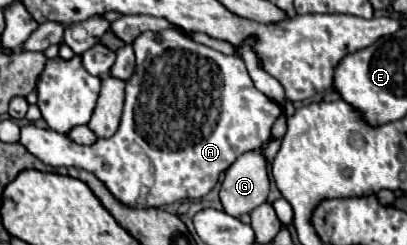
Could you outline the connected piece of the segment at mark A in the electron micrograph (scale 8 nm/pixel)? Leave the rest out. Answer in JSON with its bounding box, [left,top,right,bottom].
[22,29,282,207]

